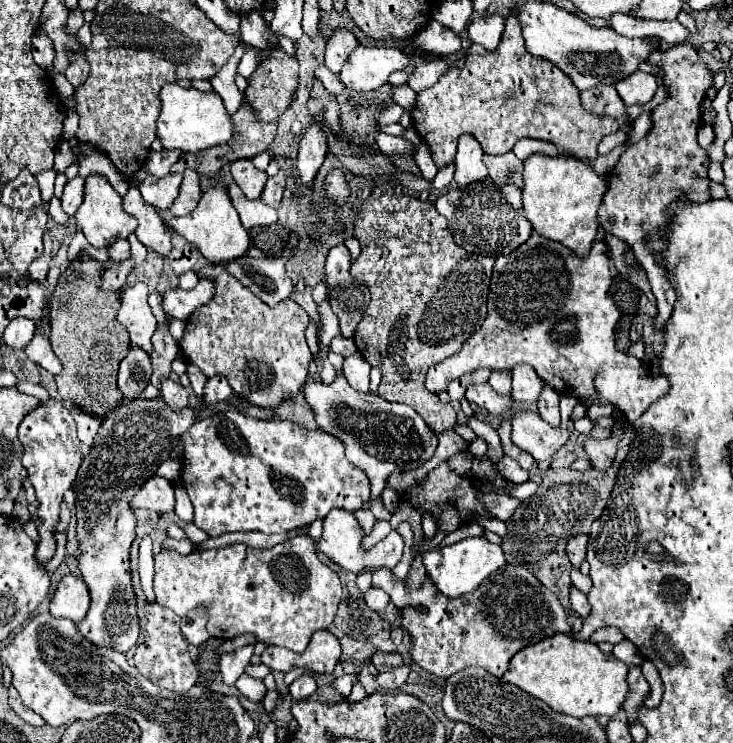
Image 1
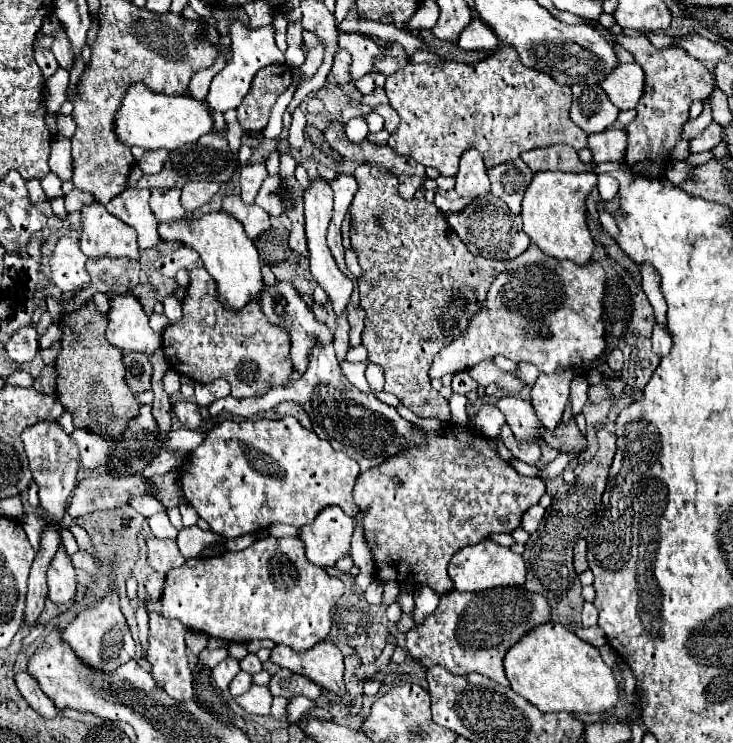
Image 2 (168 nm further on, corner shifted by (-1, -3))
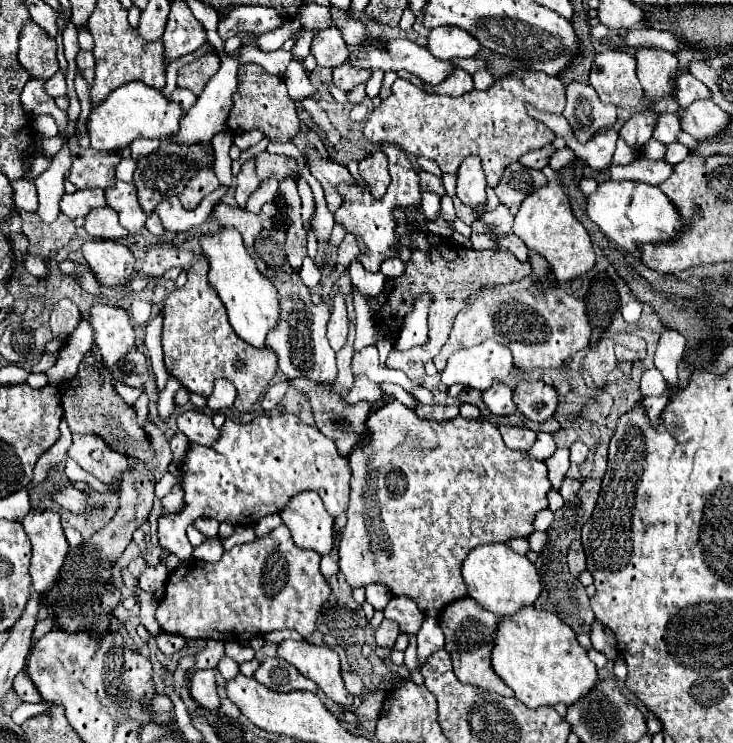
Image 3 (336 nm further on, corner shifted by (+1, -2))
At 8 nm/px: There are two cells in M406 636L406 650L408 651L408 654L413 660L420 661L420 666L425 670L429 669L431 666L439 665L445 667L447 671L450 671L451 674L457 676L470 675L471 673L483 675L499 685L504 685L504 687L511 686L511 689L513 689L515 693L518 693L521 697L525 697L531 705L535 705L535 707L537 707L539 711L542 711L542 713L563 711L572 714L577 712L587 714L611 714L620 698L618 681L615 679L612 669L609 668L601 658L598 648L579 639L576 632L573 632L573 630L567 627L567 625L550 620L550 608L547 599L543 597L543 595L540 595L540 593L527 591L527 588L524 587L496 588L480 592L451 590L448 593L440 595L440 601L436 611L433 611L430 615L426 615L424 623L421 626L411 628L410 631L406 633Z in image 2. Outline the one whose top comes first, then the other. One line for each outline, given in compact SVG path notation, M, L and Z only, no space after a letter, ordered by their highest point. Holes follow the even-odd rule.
M505 587L489 589L480 592L451 590L440 595L436 611L426 615L421 626L411 628L406 633L406 650L413 660L420 661L422 668L429 669L434 665L445 667L451 674L462 676L477 673L491 679L491 681L510 686L504 671L503 658L508 648L514 646L528 631L541 623L550 621L549 603L540 593L527 591L524 587Z
M553 620L541 623L528 631L518 643L508 648L503 658L504 671L511 689L525 697L531 705L535 705L542 713L568 712L568 713L594 713L611 714L620 698L618 681L613 671L601 658L598 648L585 643L577 637L576 632L563 623Z

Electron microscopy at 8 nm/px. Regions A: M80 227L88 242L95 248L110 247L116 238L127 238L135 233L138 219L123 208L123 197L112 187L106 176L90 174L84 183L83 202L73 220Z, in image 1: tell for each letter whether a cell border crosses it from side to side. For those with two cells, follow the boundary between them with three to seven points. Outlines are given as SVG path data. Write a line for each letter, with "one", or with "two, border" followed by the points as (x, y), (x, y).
A: one

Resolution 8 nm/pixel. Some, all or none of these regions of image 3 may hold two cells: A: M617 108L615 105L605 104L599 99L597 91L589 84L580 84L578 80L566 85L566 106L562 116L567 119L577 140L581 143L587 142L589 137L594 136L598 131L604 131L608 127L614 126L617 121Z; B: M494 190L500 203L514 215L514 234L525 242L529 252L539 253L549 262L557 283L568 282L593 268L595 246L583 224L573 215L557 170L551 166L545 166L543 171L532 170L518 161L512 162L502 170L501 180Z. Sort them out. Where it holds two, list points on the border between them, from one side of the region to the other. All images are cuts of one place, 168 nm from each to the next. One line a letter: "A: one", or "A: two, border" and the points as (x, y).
A: one
B: two, border (542, 171), (546, 181), (543, 185), (534, 189), (521, 202), (516, 215)

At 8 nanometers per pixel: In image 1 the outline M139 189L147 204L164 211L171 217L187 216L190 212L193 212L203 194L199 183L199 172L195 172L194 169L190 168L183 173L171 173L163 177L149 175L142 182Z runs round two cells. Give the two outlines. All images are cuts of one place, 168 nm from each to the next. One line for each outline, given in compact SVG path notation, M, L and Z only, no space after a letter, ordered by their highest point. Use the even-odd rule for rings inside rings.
M186 169L183 172L183 179L179 188L178 197L174 199L174 203L170 206L167 212L171 217L187 216L196 208L203 190L199 183L199 172L194 169Z
M171 173L163 177L149 175L140 186L140 193L147 204L167 213L178 197L183 173Z

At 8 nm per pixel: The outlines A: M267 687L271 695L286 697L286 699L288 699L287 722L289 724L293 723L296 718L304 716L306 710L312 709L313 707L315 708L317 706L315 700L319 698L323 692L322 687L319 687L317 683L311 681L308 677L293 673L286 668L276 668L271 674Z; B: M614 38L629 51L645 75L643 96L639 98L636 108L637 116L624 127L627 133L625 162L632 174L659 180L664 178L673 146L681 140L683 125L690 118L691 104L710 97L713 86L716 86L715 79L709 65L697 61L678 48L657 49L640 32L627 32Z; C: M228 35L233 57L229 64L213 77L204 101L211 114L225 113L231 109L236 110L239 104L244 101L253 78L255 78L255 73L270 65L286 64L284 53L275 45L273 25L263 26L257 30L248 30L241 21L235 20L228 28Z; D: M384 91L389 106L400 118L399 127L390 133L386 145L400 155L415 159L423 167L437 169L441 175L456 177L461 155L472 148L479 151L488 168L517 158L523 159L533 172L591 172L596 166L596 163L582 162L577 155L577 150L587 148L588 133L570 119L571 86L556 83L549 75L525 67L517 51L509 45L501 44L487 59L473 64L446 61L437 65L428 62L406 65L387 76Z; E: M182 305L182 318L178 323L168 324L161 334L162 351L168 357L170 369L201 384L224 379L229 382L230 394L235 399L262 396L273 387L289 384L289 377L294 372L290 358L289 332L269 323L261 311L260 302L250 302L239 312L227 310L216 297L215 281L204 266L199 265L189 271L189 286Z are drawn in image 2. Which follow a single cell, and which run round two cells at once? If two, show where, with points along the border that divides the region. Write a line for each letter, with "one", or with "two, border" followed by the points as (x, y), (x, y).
A: two, border (288, 700), (299, 694), (314, 700)
B: one
C: one
D: two, border (576, 150), (572, 146), (557, 143), (531, 148), (526, 150), (520, 157)
E: one

